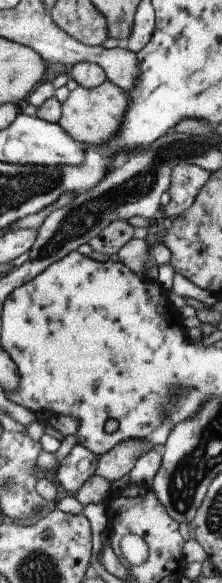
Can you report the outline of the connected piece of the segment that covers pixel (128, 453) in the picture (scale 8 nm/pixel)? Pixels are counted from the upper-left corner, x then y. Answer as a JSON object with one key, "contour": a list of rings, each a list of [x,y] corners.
{"contour":[[[140,439],[120,441],[114,449],[110,449],[104,455],[100,455],[94,475],[100,475],[100,477],[108,479],[114,485],[116,483],[122,485],[126,475],[134,469],[138,457],[144,455],[144,451],[150,449],[150,447],[152,445],[148,441],[140,441]]]}

